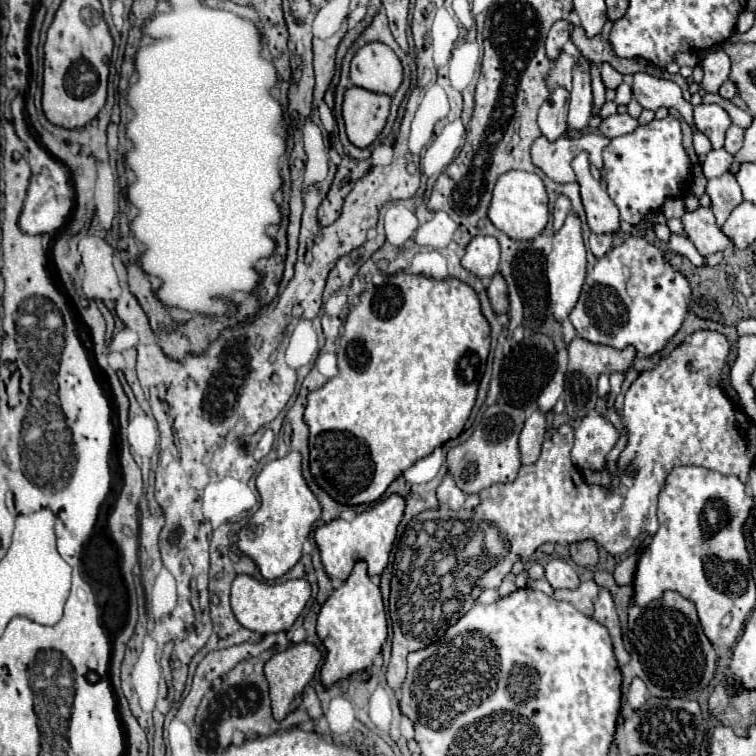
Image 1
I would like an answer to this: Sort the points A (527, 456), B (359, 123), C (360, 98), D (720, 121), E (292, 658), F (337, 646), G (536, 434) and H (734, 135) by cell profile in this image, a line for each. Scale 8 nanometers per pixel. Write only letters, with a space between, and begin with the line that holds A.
A G
B C
D
E
F
H

